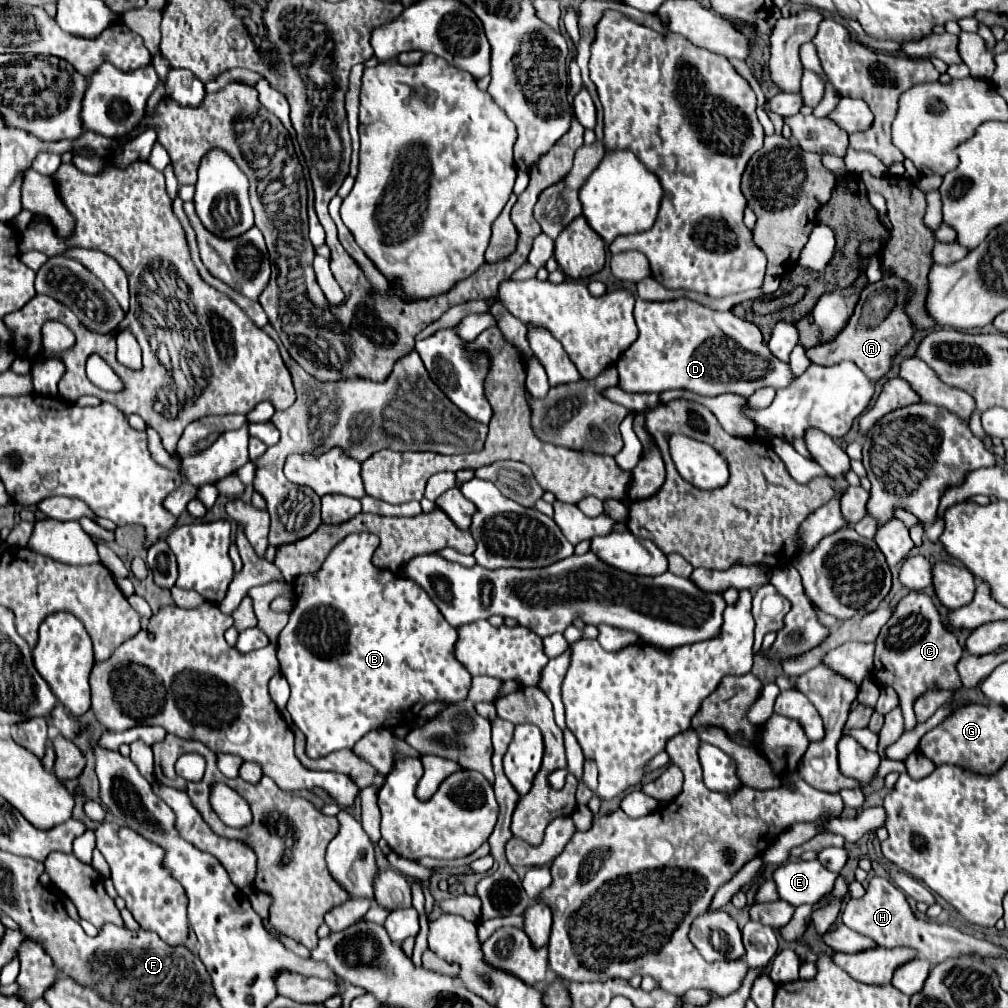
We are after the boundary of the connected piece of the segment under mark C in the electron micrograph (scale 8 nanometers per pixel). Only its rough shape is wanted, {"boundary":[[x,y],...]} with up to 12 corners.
{"boundary":[[923,592],[875,640],[871,676],[905,728],[927,690],[959,690],[963,648]]}

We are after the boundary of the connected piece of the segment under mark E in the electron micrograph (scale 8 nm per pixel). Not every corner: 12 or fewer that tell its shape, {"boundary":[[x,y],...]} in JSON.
{"boundary":[[789,860],[773,872],[781,900],[815,904],[837,874],[819,860]]}

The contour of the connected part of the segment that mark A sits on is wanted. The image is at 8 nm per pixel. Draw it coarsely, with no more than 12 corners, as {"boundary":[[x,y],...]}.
{"boundary":[[903,306],[875,328],[853,316],[835,340],[809,348],[819,366],[851,360],[871,382],[911,340]]}

